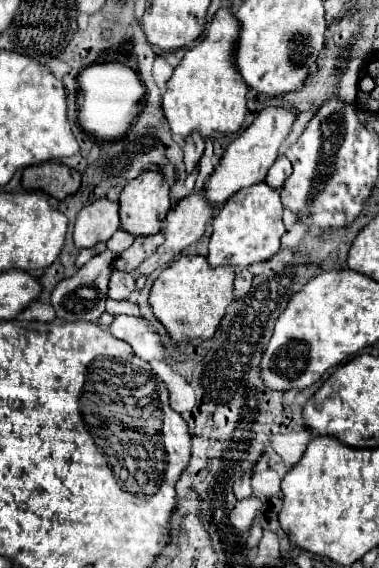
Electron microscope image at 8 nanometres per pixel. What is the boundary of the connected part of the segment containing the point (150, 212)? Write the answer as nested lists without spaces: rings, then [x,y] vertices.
[[[143,171],[137,179],[125,185],[119,197],[119,215],[121,215],[121,229],[131,233],[133,237],[149,237],[163,229],[165,215],[171,207],[169,199],[169,185],[161,173]]]

